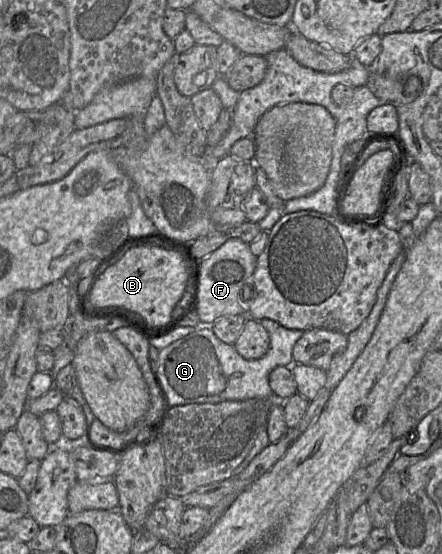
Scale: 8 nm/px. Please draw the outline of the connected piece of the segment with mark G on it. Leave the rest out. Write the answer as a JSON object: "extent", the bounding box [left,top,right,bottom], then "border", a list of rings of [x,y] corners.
{"extent":[156,318,305,410],"border":[[[268,318],[257,321],[265,327],[270,338],[267,353],[259,359],[249,360],[242,357],[233,344],[220,340],[211,326],[196,326],[195,331],[159,351],[156,374],[166,392],[169,410],[172,406],[193,403],[274,397],[269,385],[269,374],[277,366],[291,367],[294,363],[294,345],[305,331],[286,328]]]}

